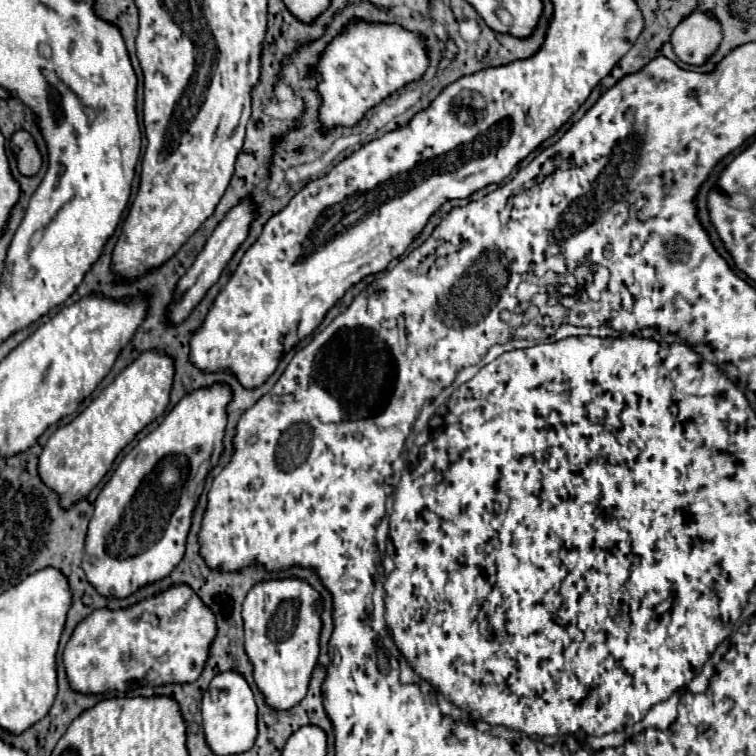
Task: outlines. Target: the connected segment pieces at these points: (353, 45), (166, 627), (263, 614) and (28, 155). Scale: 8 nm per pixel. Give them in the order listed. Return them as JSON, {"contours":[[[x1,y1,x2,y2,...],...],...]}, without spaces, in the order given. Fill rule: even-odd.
{"contours":[[[348,25,346,31,328,45,316,67,316,71,322,73,322,83,318,85,318,93,322,95,320,121,326,129,332,125,352,127,366,109,402,85,420,79,426,67,426,49,416,33,404,31,400,25]],[[172,583,168,589,148,597,148,599,142,599,126,609,96,609,92,611,86,619,82,619,78,623,78,627,74,629,70,641,66,643,64,647,64,653,62,653,62,659,64,659,64,665,66,665,66,671,68,671,68,679,70,679,70,687,78,693,104,693,104,691,126,691,130,689,130,685,136,685,138,681,146,681,146,685,164,685,164,683,190,683,190,681,196,681,208,661,208,655,210,655,210,645,216,637,216,621,214,621,214,613,212,609,194,593,194,589,188,585,188,583]],[[300,577,260,581,246,595,242,609,246,653,254,663,256,685,270,707,290,709,304,699,320,655,320,615,320,593]],[[20,129,18,133,12,135,12,149,14,149,14,155,18,159,18,169,20,173,24,175,36,175,42,167,42,155,38,151,38,145,34,141,34,137]]]}

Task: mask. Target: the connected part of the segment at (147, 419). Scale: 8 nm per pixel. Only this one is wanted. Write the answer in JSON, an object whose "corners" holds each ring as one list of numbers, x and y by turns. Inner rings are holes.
{"corners":[[142,353,134,359,100,395,68,425,56,429,40,455,38,471,42,481,60,493,62,505,70,507,86,497,112,467,116,455,156,417,160,417,170,401,170,385,174,381,174,361,162,353]]}

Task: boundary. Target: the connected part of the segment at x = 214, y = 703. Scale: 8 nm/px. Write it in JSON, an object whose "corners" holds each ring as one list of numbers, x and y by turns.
{"corners":[[234,669,218,673,202,699,202,727,210,749,216,755,234,755,248,751,258,735,256,727,256,701,246,677]]}

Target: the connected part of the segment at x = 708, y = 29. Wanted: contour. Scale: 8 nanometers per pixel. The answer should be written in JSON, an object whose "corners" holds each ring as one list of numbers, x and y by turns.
{"corners":[[706,13,690,15,672,31,672,49,676,57,694,67,704,65,714,55,720,41,720,23]]}

